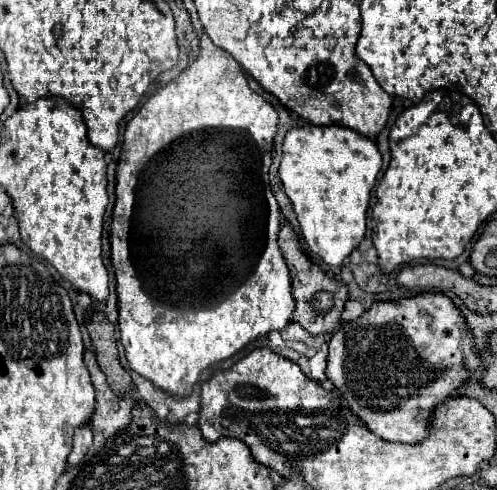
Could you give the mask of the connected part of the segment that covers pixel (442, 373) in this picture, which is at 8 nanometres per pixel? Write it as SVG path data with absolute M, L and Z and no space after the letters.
M423 292L393 302L375 302L357 320L341 324L329 340L327 378L339 390L345 406L373 434L389 442L417 444L431 428L433 408L445 402L451 392L457 392L465 384L465 376L477 372L479 366L481 360L473 348L473 336L455 304L443 294Z

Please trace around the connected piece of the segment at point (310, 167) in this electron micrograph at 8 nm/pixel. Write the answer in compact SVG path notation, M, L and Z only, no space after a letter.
M305 124L285 134L279 178L297 214L303 238L325 264L341 266L361 244L367 230L369 194L381 170L375 142L351 128Z

